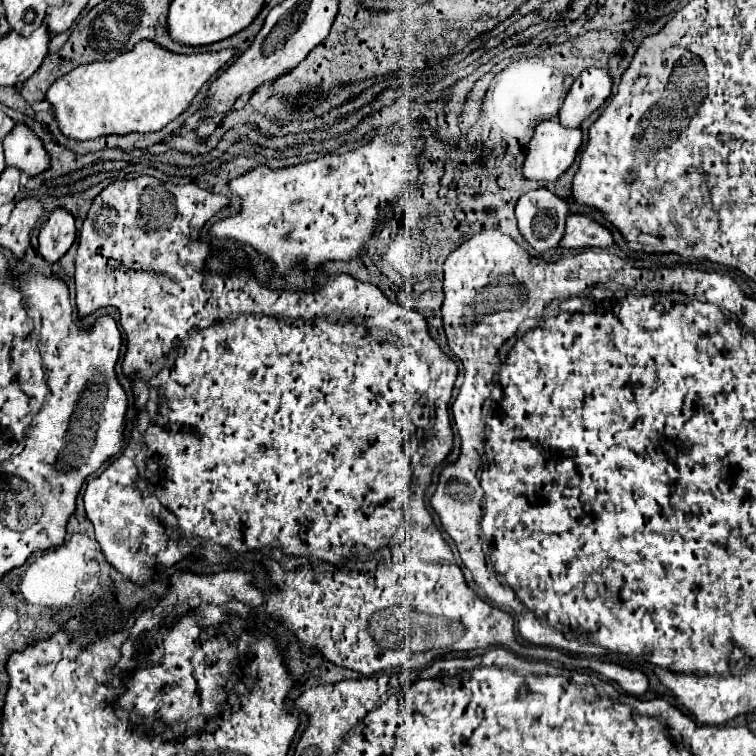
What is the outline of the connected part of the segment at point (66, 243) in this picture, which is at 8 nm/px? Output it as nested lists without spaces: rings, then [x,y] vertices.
[[[56,209],[48,223],[42,227],[40,235],[40,255],[48,261],[48,263],[56,263],[58,259],[62,259],[62,255],[70,249],[70,245],[76,239],[76,227],[74,227],[74,217],[64,211],[64,209]]]

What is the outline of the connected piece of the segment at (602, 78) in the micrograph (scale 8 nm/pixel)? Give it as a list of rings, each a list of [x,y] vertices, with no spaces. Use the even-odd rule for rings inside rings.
[[[586,69],[574,81],[564,107],[560,109],[558,121],[564,127],[580,127],[586,117],[590,117],[602,103],[610,97],[612,79],[604,69]]]

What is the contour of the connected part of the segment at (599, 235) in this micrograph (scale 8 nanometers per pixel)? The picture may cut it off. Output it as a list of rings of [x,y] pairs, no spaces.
[[[568,215],[562,241],[558,243],[560,249],[586,249],[586,247],[606,249],[610,245],[612,245],[610,231],[584,215]]]

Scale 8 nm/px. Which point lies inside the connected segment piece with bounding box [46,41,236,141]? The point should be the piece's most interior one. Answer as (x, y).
(143, 90)

